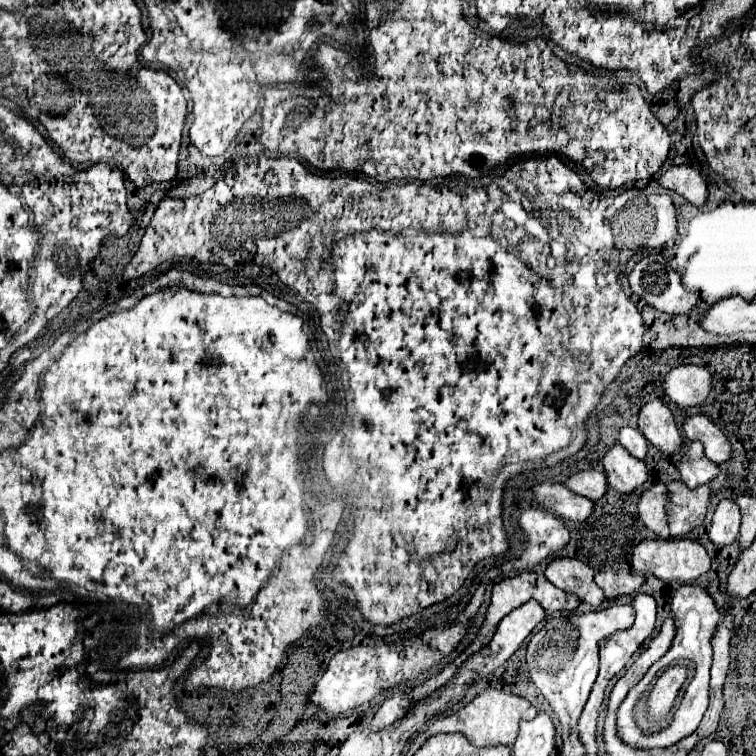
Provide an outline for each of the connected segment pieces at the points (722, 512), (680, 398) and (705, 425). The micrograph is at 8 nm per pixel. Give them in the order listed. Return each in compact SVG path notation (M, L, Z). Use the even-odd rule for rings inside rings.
M722 498L716 506L716 512L708 530L708 538L716 546L726 546L736 540L738 530L740 530L740 508L736 506L734 500Z
M694 364L674 366L662 380L664 394L682 408L702 404L710 388L712 388L710 372L704 366Z
M692 414L684 420L684 434L688 440L700 440L704 444L704 454L720 464L730 458L730 444L724 436L724 432L710 422L704 414Z

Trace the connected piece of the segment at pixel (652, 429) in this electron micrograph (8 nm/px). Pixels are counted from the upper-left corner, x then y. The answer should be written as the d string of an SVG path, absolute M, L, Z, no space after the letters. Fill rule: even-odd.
M650 400L640 406L638 428L648 438L648 442L660 448L664 454L672 454L682 446L674 416L662 400Z

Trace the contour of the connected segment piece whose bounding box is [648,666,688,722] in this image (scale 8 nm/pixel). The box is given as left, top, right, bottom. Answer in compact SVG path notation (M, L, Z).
M670 666L656 680L656 684L648 696L648 712L654 722L660 722L670 712L670 708L678 696L678 690L682 688L686 678L688 678L686 666Z

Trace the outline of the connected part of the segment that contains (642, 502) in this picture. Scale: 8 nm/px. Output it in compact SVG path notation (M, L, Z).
M654 484L648 490L644 490L638 496L638 516L644 522L644 526L652 532L656 532L660 538L670 538L668 522L666 522L666 486Z

